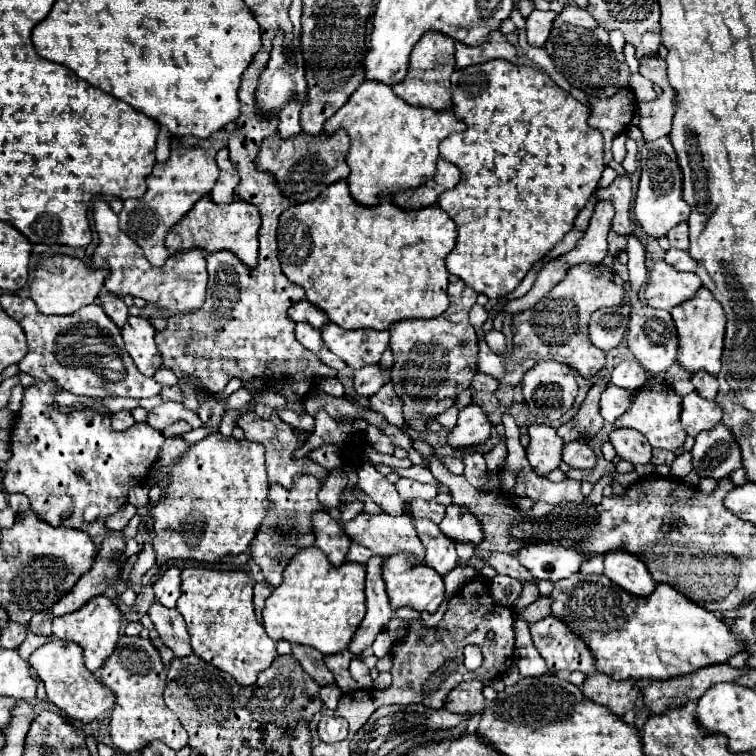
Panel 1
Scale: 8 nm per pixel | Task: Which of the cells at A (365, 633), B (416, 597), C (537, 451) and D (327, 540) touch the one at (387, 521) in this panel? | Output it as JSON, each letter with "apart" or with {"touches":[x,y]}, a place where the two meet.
{"A":{"touches":[378,554]},"B":{"touches":[406,552]},"C":"apart","D":{"touches":[346,534]}}

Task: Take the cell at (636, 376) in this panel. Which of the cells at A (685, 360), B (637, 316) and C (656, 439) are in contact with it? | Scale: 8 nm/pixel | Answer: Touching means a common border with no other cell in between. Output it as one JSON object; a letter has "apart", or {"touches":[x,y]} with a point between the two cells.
{"A":"apart","B":{"touches":[640,364]},"C":{"touches":[640,385]}}

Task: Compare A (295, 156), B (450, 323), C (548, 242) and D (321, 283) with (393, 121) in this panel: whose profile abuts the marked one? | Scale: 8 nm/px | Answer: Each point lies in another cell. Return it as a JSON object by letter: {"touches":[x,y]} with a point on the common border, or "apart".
{"A":{"touches":[348,149]},"B":"apart","C":{"touches":[452,133]},"D":{"touches":[362,203]}}

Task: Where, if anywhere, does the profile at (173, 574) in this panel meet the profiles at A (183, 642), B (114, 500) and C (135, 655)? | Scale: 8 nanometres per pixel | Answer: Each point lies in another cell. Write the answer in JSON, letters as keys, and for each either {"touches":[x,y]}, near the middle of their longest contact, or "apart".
{"A":{"touches":[164,605]},"B":"apart","C":"apart"}

